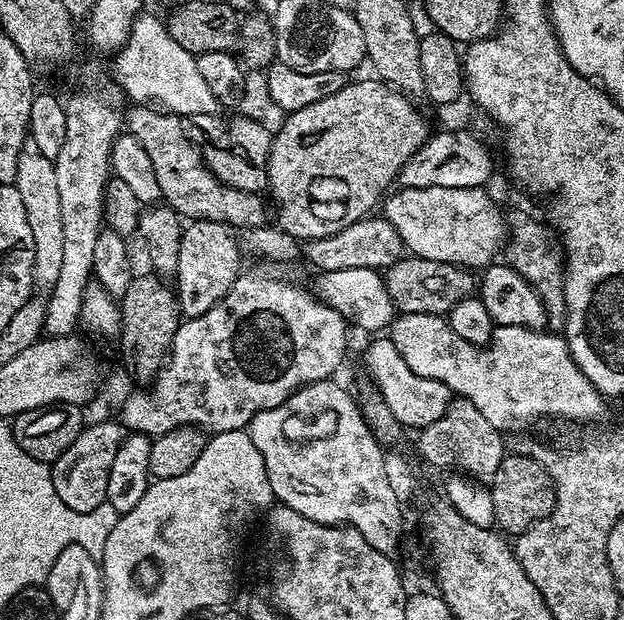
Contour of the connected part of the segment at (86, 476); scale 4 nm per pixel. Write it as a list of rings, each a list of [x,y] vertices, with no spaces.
[[[117,420],[114,421],[87,424],[76,443],[72,443],[72,447],[68,447],[68,451],[64,451],[64,455],[60,455],[52,463],[50,474],[56,487],[56,495],[60,495],[60,499],[64,499],[68,507],[72,507],[72,511],[91,513],[96,511],[96,507],[107,504],[105,487],[108,483],[109,467],[124,438],[123,426]]]

